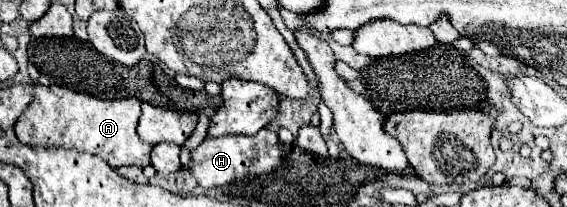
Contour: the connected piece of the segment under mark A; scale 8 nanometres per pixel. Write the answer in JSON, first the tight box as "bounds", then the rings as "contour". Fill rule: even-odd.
{"bounds":[16,86,150,168],"contour":[[[34,86],[34,98],[16,122],[16,136],[28,146],[54,146],[74,148],[78,152],[90,152],[100,156],[112,168],[118,166],[148,166],[150,150],[148,142],[142,142],[136,124],[140,118],[140,100],[100,100],[96,96],[80,94],[62,86]]]}

